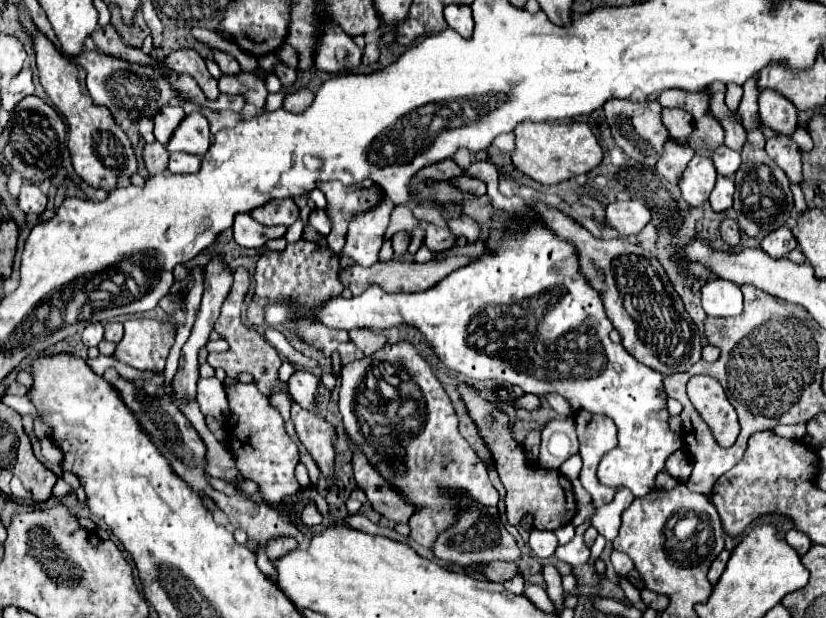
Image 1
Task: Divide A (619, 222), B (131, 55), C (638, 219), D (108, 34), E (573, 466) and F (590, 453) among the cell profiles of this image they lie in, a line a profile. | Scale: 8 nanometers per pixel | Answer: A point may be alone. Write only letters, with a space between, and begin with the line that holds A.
A C
B D
E
F

